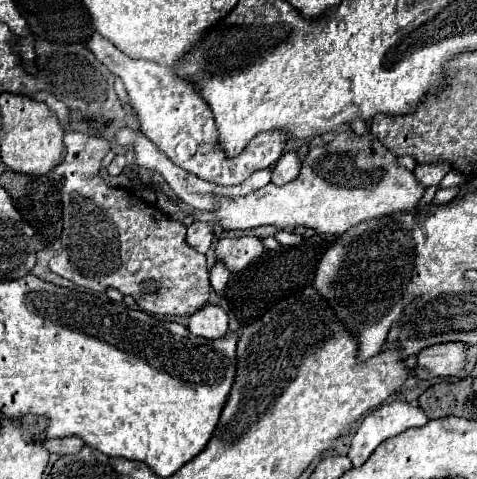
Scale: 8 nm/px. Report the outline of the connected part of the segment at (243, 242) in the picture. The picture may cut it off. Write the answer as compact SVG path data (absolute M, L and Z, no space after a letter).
M238 236L224 238L216 246L216 258L226 262L230 272L240 272L246 266L254 264L264 254L262 240L256 236Z

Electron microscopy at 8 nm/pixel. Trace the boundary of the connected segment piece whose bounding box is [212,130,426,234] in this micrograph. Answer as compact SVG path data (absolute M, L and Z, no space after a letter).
M348 130L334 136L328 144L312 146L302 162L300 176L290 184L278 188L270 182L244 198L218 198L218 206L212 214L218 216L226 230L250 230L258 226L292 230L306 226L324 234L342 234L362 220L414 208L424 190L414 172L400 166L398 156L380 144L372 132L366 130L358 136Z

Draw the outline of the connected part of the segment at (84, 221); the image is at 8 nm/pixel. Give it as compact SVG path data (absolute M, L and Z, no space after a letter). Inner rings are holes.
M66 132L64 146L66 156L52 172L62 196L62 252L50 260L50 270L94 292L112 286L130 294L148 314L184 316L206 304L212 288L206 256L188 246L186 226L102 180L100 162L112 148L106 138Z

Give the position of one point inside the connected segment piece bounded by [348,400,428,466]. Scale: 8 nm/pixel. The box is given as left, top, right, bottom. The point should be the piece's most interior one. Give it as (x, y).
(390, 419)

